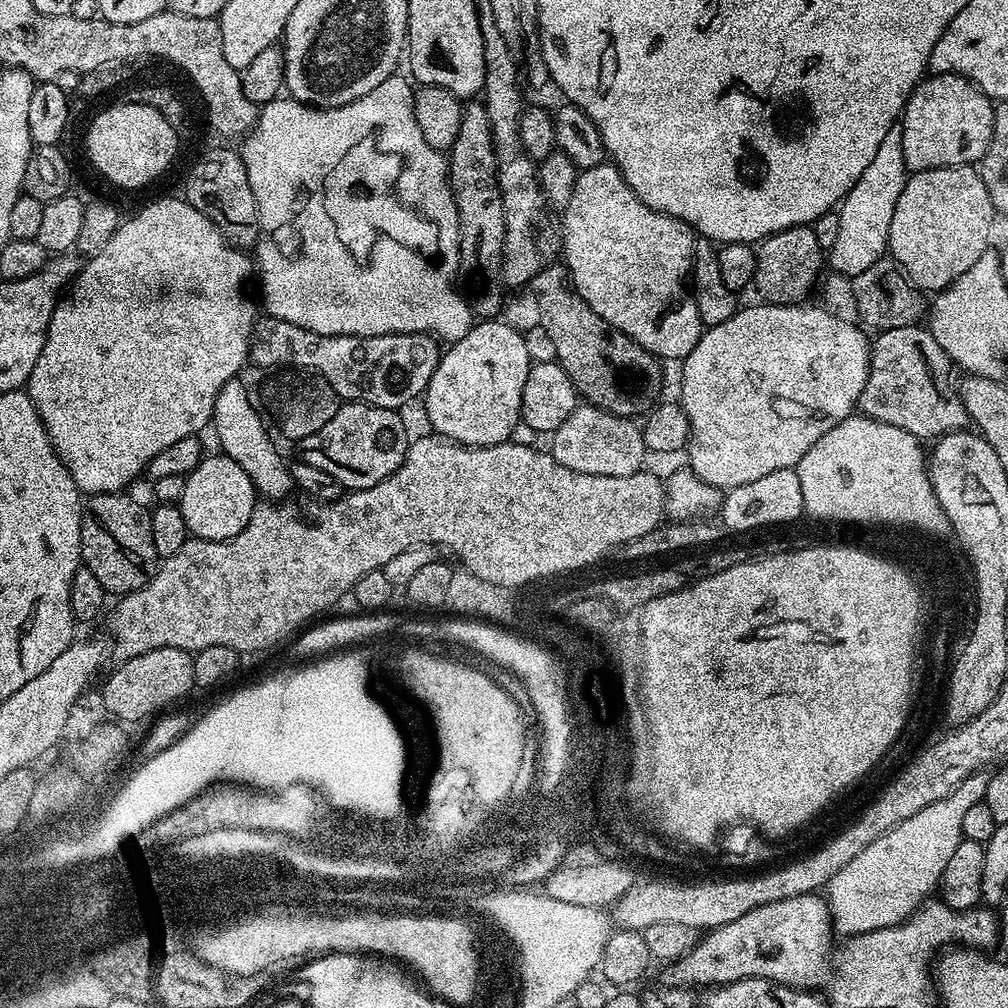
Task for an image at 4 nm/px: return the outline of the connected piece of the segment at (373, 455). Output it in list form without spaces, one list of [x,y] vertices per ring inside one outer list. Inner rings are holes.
[[[355,402],[341,403],[330,422],[326,422],[316,433],[299,441],[299,459],[305,460],[310,466],[316,466],[318,470],[326,470],[326,474],[330,474],[330,478],[334,478],[346,490],[373,488],[378,482],[382,482],[382,478],[394,474],[394,470],[402,466],[408,453],[410,435],[408,436],[407,430],[404,429],[404,420],[400,415],[399,411],[391,408]]]

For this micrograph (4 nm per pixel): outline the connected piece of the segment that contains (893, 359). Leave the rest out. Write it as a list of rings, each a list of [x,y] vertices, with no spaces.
[[[911,324],[880,332],[877,337],[870,344],[868,377],[860,395],[863,415],[898,426],[924,442],[967,429],[970,419],[957,381],[952,381],[952,359],[938,346],[931,331]]]

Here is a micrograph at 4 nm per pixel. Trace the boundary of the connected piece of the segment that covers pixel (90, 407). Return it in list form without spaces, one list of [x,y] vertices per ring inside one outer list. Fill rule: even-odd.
[[[164,196],[161,200],[152,200],[145,208],[140,208],[132,217],[125,219],[118,226],[118,230],[114,234],[114,238],[110,238],[110,242],[106,242],[106,246],[102,246],[102,250],[98,250],[96,255],[87,257],[88,265],[81,267],[77,271],[74,279],[71,281],[70,287],[59,297],[56,308],[52,312],[50,318],[50,326],[46,334],[46,342],[42,346],[42,354],[38,354],[38,362],[34,366],[34,370],[30,374],[26,385],[28,397],[36,403],[36,409],[40,415],[40,421],[44,424],[46,434],[50,438],[50,442],[54,446],[54,450],[60,456],[70,474],[74,478],[77,488],[81,493],[88,496],[97,496],[98,494],[106,494],[107,492],[124,492],[127,484],[132,484],[141,475],[145,475],[148,463],[154,458],[154,454],[162,454],[162,450],[166,450],[166,446],[174,446],[174,442],[178,442],[178,438],[190,438],[197,434],[203,433],[203,428],[209,427],[212,419],[212,411],[214,410],[214,402],[218,398],[218,392],[222,390],[222,386],[226,386],[226,382],[237,379],[241,375],[240,367],[246,364],[248,360],[248,342],[252,339],[252,325],[258,319],[258,308],[252,305],[252,300],[248,297],[248,279],[254,276],[254,260],[247,251],[233,248],[228,240],[221,232],[216,229],[214,222],[210,222],[210,218],[206,218],[206,214],[198,214],[198,210],[194,210],[194,206],[190,206],[188,201],[176,196]]]

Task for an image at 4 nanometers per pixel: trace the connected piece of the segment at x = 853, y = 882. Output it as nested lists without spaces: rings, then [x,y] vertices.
[[[981,770],[970,774],[953,792],[938,802],[930,802],[926,810],[918,810],[914,818],[906,818],[884,836],[879,836],[858,854],[826,885],[828,910],[841,937],[861,936],[874,930],[889,928],[907,920],[914,909],[937,891],[946,862],[958,850],[962,834],[962,818],[970,806],[981,803],[986,794],[989,773]]]

